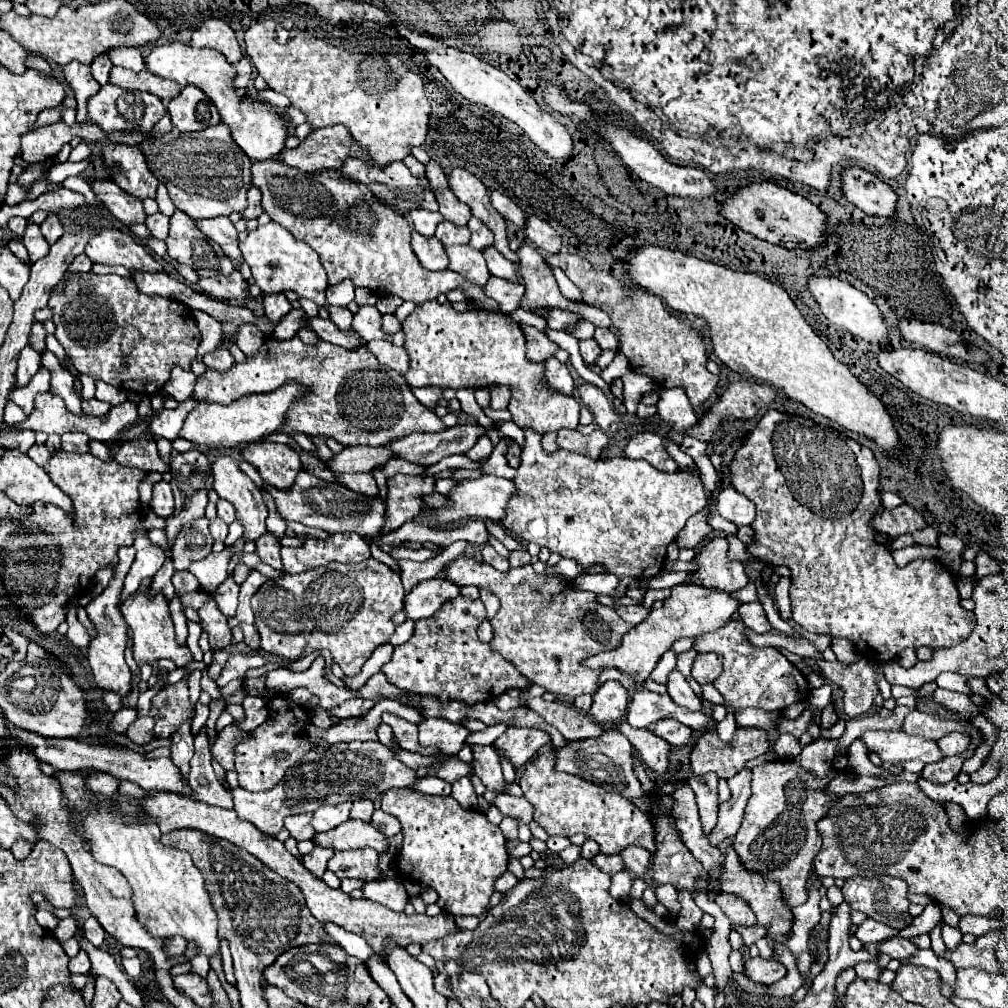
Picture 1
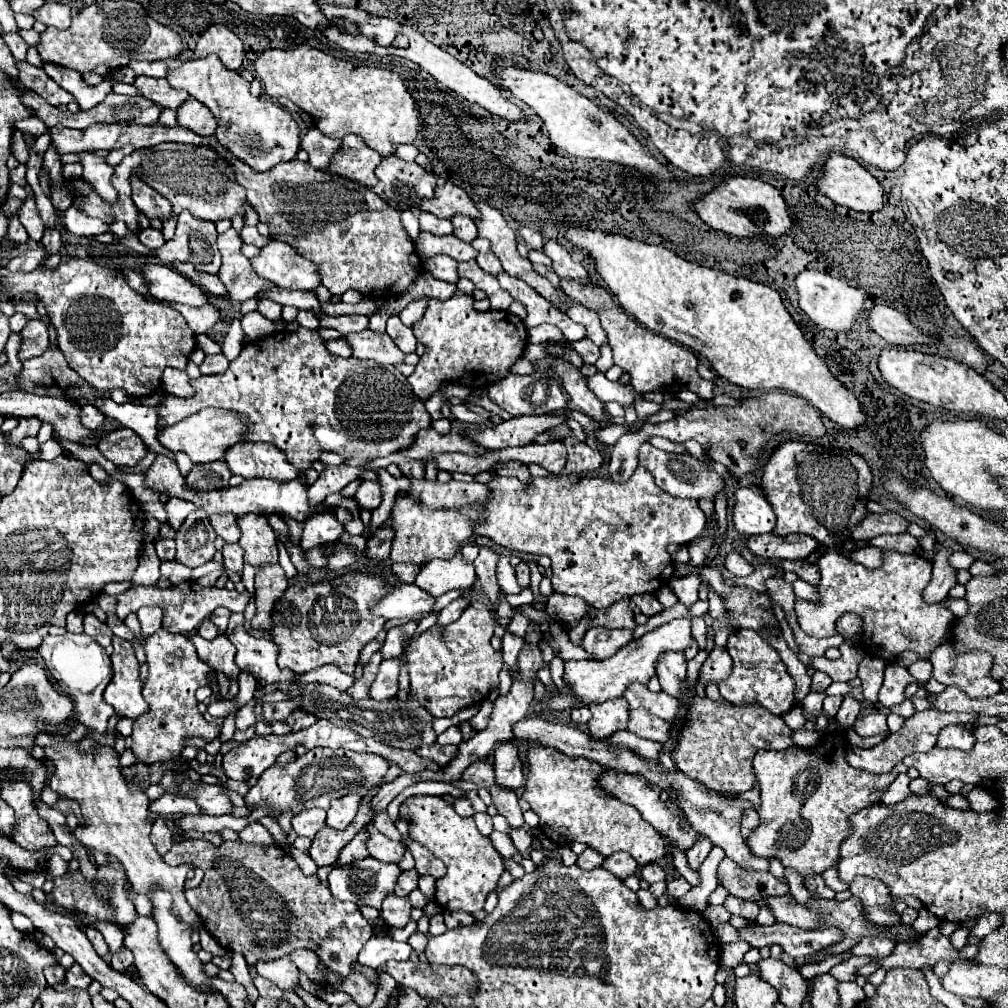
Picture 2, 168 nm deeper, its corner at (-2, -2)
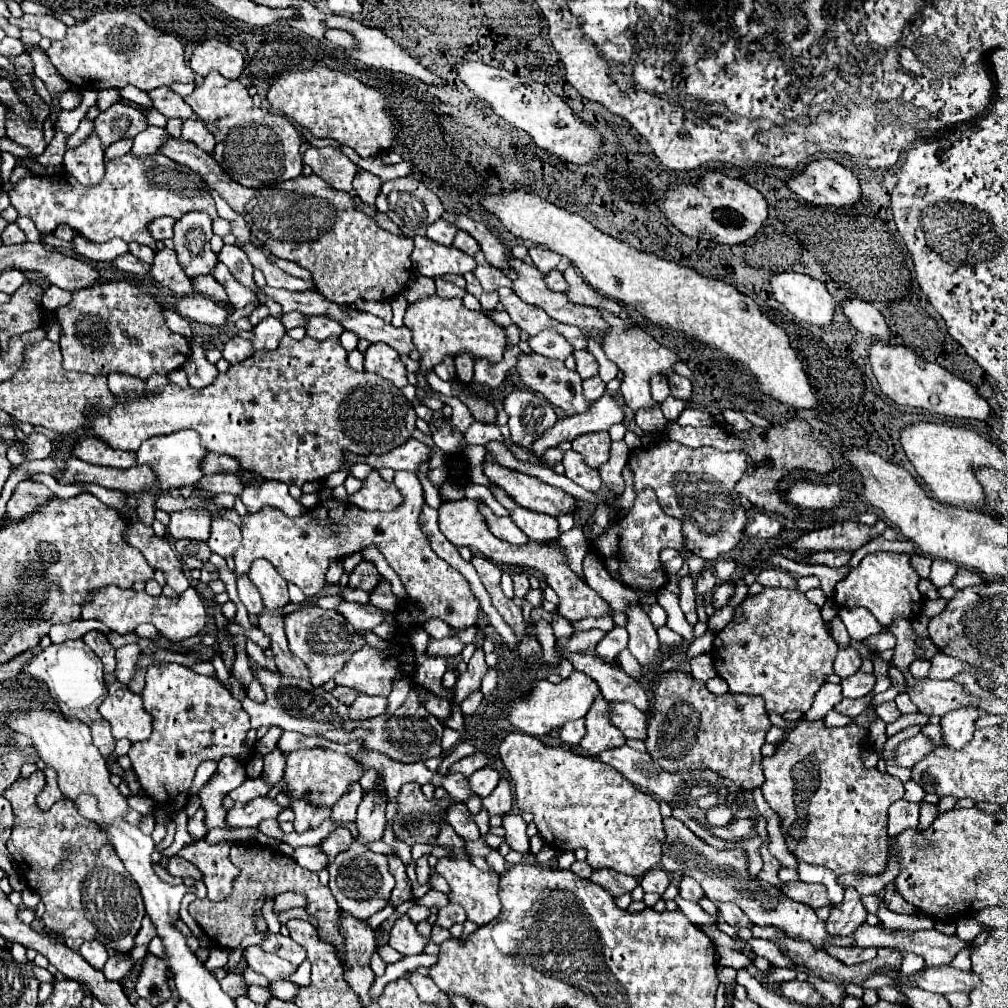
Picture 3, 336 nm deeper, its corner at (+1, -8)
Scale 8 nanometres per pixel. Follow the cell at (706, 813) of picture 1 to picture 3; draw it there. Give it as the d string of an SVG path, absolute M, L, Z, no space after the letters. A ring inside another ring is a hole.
M683 875L681 877L679 889L681 889L681 897L683 899L689 899L689 901L699 901L705 895L703 889L701 889L701 885L697 881L693 881L689 875Z

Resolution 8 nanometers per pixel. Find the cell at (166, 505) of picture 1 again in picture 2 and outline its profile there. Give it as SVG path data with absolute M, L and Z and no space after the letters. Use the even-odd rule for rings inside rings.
M176 497L170 498L170 501L168 501L164 507L166 507L166 511L168 511L168 521L170 521L170 525L172 525L174 529L180 529L180 525L184 523L184 519L196 510L192 502Z

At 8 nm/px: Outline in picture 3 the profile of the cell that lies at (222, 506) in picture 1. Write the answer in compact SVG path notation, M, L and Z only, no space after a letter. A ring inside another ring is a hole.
M215 519L211 523L211 535L207 545L213 553L221 557L231 557L235 549L241 545L241 529L227 519Z

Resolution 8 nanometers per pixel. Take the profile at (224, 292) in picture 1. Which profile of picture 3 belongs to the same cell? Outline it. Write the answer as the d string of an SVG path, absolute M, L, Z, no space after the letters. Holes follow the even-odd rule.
M163 247L157 251L153 267L151 267L151 277L157 279L159 283L167 285L177 295L193 293L193 279L185 275L181 265L177 263L175 251L169 247Z

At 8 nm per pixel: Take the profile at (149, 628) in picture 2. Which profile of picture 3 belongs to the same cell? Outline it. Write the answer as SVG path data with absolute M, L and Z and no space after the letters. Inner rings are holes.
M133 643L133 645L125 645L123 649L119 649L119 655L117 655L117 679L121 683L129 683L133 673L135 673L135 663L137 663L137 657L141 655L141 645Z

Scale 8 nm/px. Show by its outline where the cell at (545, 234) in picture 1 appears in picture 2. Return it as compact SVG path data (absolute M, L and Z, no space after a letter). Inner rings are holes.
M546 241L544 253L552 259L552 267L562 279L572 279L578 283L592 283L586 269L582 267L582 263L574 263L570 253L562 245L558 245L556 241Z

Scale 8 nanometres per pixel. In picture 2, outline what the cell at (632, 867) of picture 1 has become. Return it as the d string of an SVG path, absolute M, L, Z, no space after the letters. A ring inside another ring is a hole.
M650 863L650 865L642 867L640 875L642 875L642 879L646 879L648 883L656 883L656 881L664 881L664 879L666 879L664 869L662 869L660 865L656 865L656 863Z

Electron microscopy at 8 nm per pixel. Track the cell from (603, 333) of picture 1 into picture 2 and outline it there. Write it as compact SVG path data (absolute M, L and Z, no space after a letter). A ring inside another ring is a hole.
M604 345L600 351L602 351L602 355L600 355L598 363L596 363L596 369L598 369L600 373L606 373L606 371L614 365L614 359L612 359L612 349L610 349L608 345Z

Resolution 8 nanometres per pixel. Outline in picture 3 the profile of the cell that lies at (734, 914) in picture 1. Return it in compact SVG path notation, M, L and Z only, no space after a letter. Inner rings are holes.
M721 903L721 905L717 905L717 909L721 911L725 923L729 923L733 927L751 927L753 925L749 921L749 917L735 903Z

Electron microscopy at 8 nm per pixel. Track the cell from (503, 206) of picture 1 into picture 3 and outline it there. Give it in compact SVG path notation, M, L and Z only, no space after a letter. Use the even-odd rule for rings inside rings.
M531 247L531 249L529 249L529 255L531 255L535 267L537 267L541 273L549 273L551 269L555 269L557 263L559 263L559 259L561 259L561 255L553 253L553 251L549 251L549 249L543 249L543 247Z

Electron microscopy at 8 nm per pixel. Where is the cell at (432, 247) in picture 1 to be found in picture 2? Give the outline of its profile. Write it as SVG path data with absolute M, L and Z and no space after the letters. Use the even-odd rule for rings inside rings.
M436 255L436 259L428 259L426 263L426 269L436 277L436 279L442 279L446 283L456 283L458 281L458 263L454 259L448 259L446 255Z

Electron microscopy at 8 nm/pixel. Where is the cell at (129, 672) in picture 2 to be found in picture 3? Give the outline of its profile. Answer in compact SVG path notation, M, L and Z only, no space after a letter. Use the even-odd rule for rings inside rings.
M115 673L105 675L109 693L99 705L99 713L111 723L115 739L145 741L151 735L151 717L145 713L143 699L129 685L121 685Z

